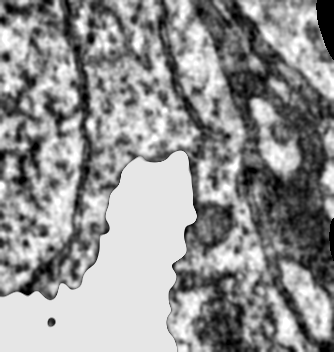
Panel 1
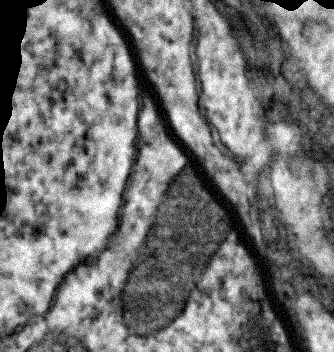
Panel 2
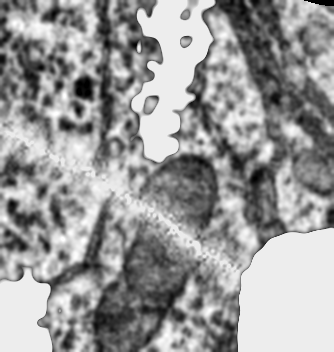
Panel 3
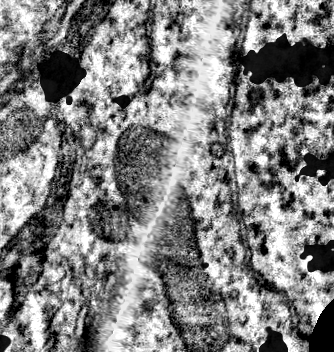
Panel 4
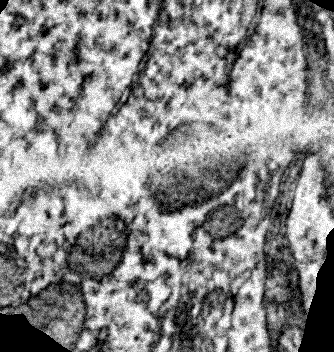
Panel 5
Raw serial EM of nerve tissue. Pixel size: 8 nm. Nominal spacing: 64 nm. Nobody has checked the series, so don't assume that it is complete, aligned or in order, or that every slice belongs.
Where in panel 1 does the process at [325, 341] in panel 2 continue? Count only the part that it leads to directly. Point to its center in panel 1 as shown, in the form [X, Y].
[314, 303]

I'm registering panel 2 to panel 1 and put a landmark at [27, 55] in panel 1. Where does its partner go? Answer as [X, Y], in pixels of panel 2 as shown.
[86, 42]

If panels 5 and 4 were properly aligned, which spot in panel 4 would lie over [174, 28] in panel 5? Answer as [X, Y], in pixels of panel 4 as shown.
[211, 78]

